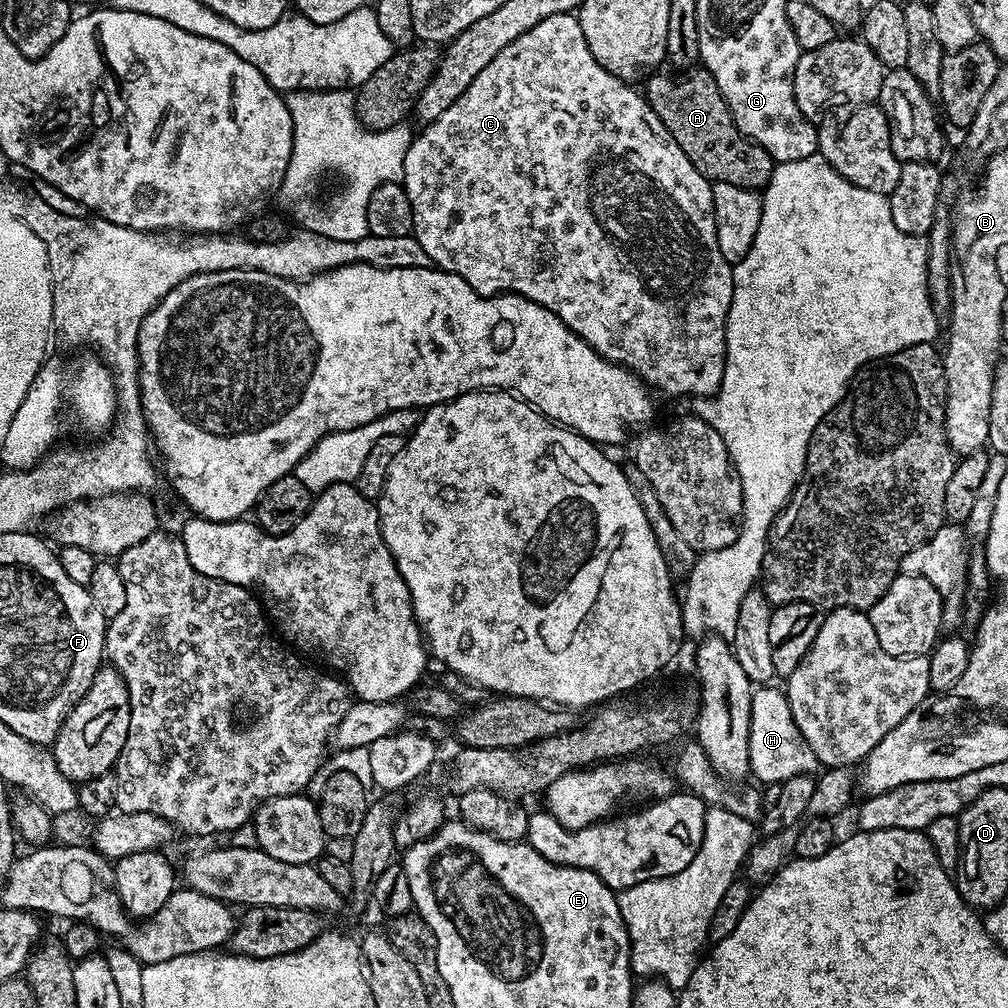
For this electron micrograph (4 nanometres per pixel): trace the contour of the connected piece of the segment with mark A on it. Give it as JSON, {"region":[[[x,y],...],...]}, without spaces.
{"region":[[[700,66],[687,74],[672,75],[676,76],[667,76],[660,70],[649,76],[646,99],[666,130],[670,130],[674,142],[682,146],[686,158],[709,182],[730,182],[730,186],[753,190],[767,188],[772,178],[773,158],[765,148],[740,133],[722,90],[718,90],[718,82],[714,82],[707,68]]]}

